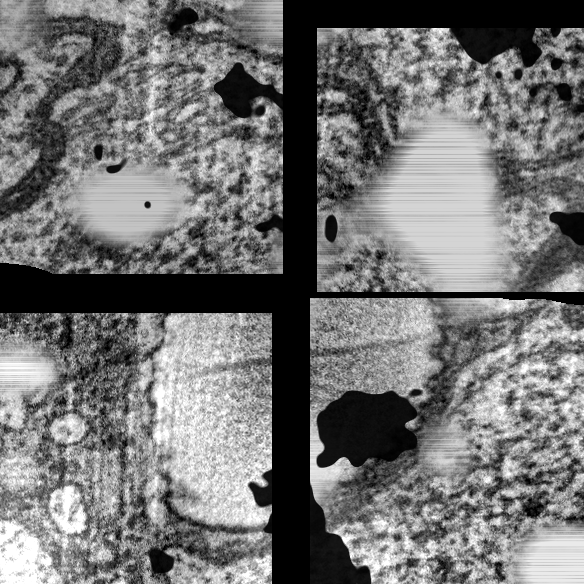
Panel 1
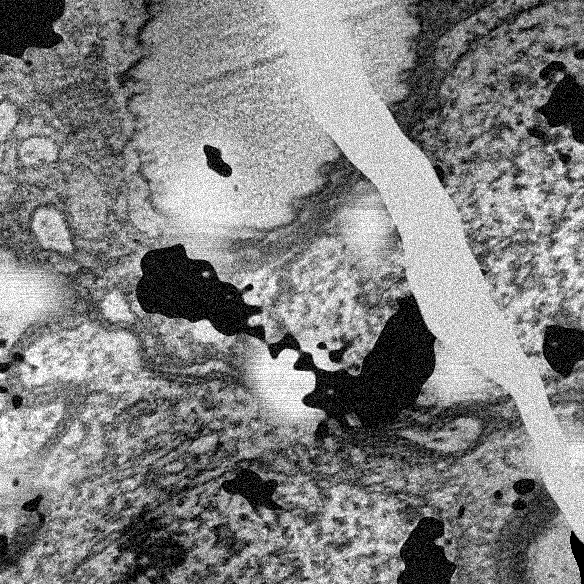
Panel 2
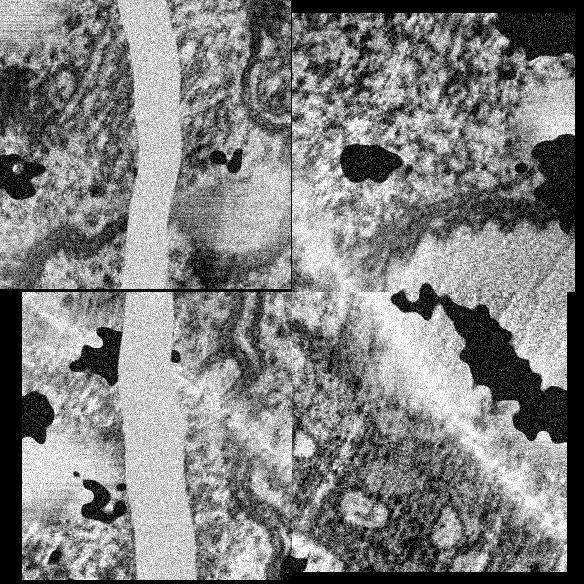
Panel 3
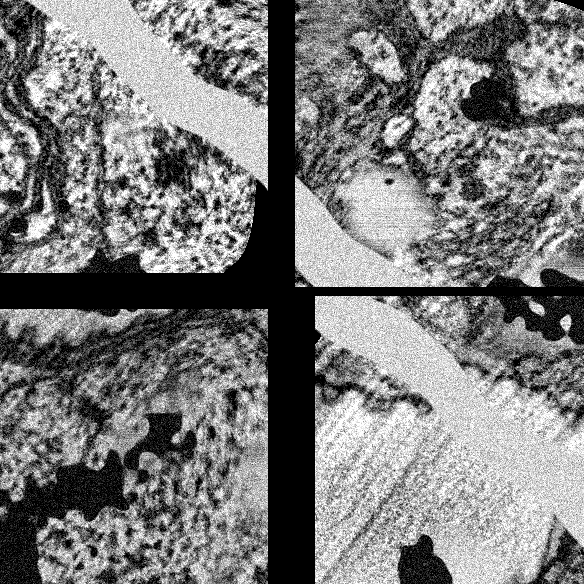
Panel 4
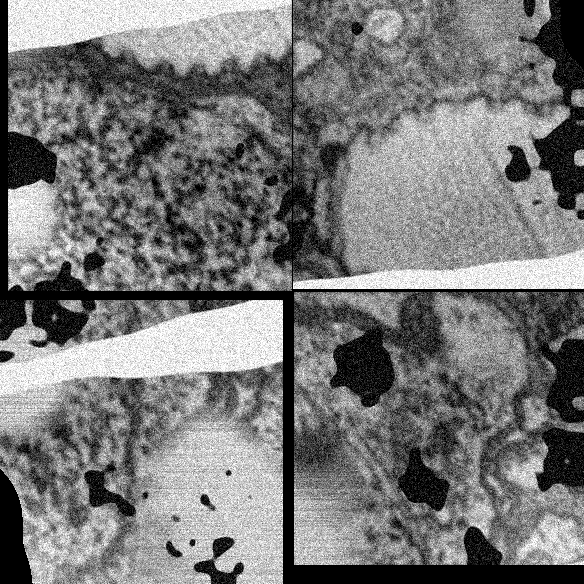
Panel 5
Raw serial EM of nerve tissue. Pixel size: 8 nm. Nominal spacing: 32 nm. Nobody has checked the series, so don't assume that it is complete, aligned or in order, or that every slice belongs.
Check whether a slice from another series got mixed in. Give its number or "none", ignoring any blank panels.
none

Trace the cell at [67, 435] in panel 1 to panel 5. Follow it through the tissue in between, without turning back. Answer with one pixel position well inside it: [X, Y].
[386, 23]

